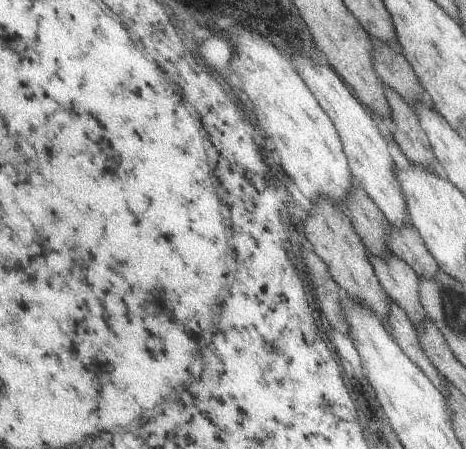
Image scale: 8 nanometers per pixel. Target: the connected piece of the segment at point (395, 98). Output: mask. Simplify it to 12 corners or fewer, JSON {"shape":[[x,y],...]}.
{"shape":[[388,85],[393,138],[410,163],[437,171],[414,108]]}

